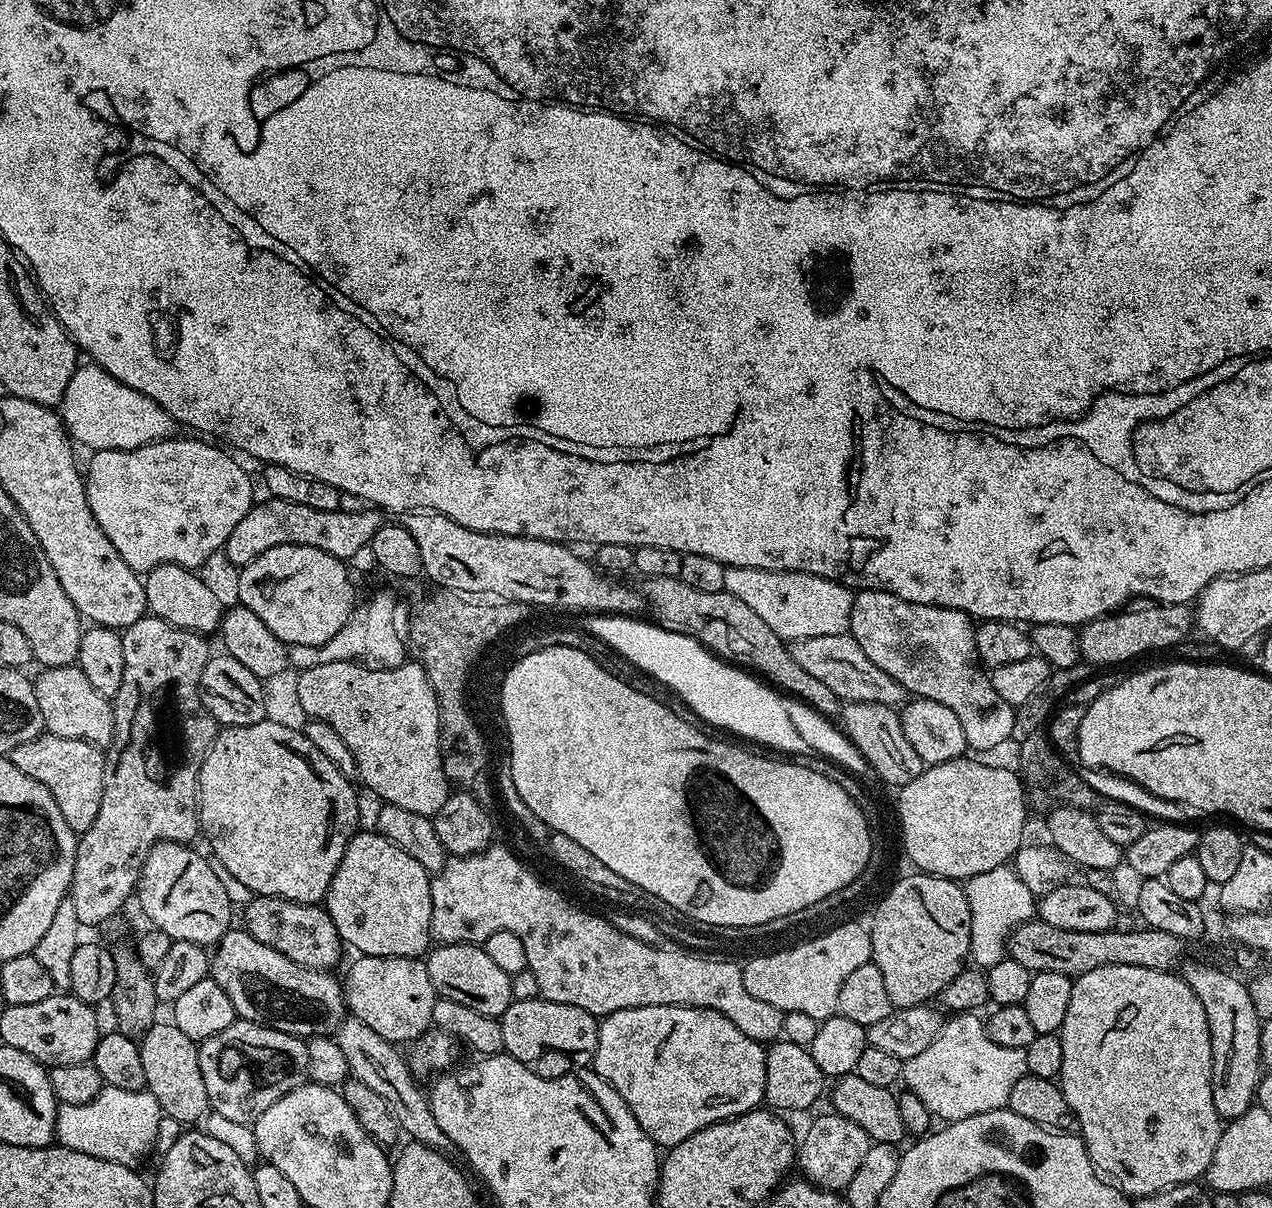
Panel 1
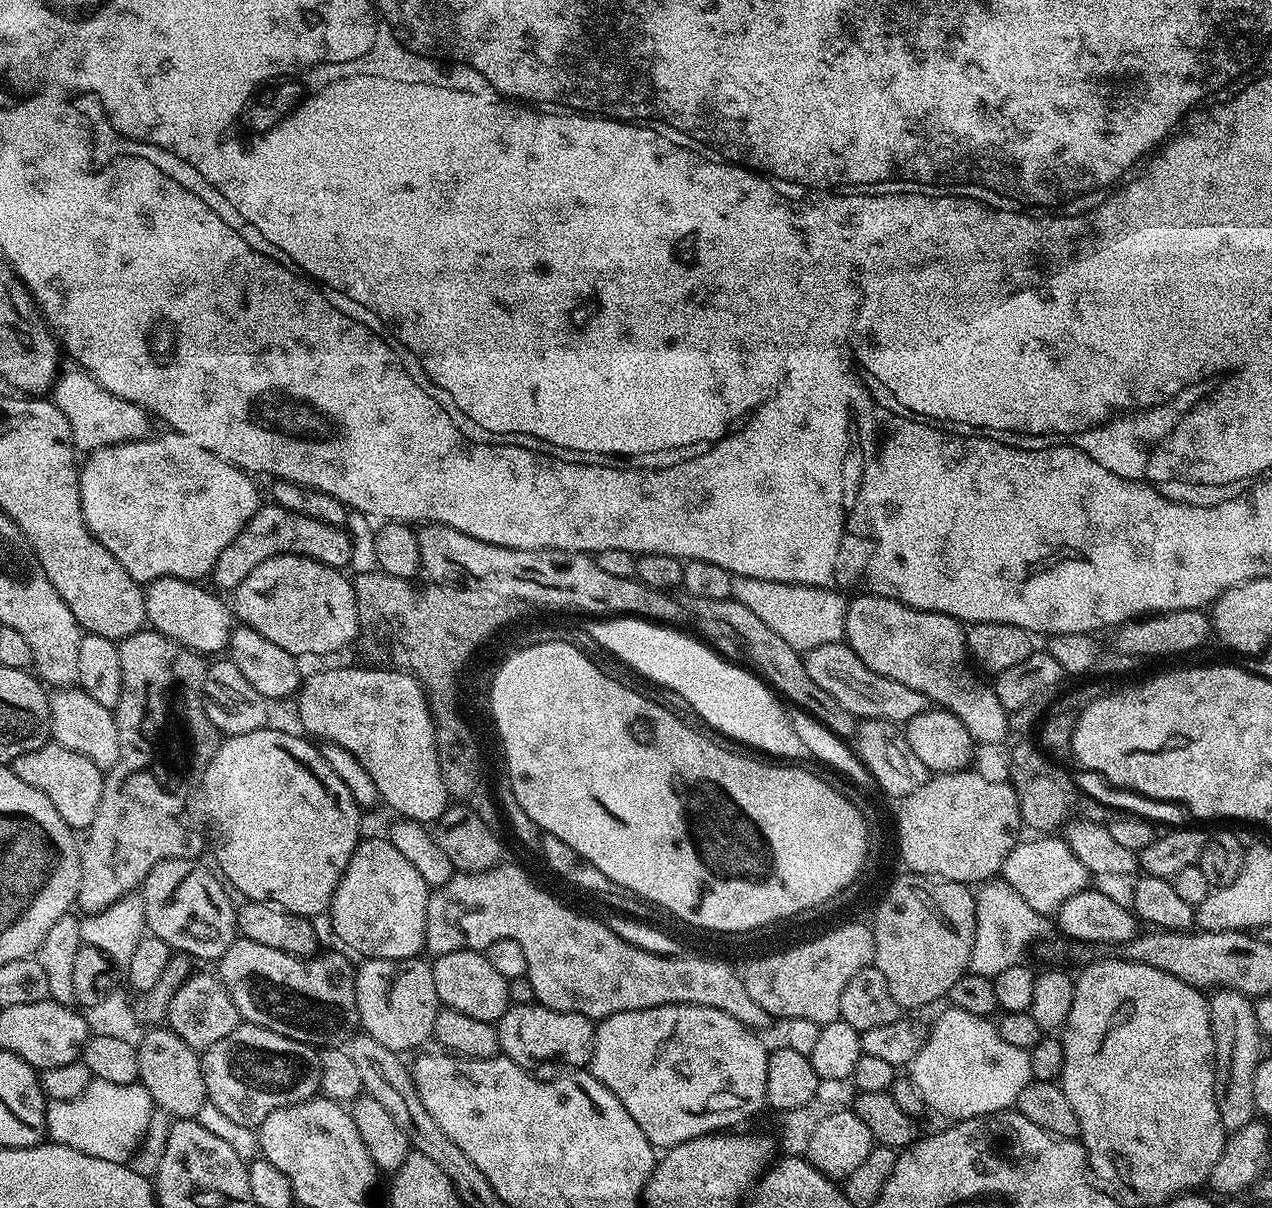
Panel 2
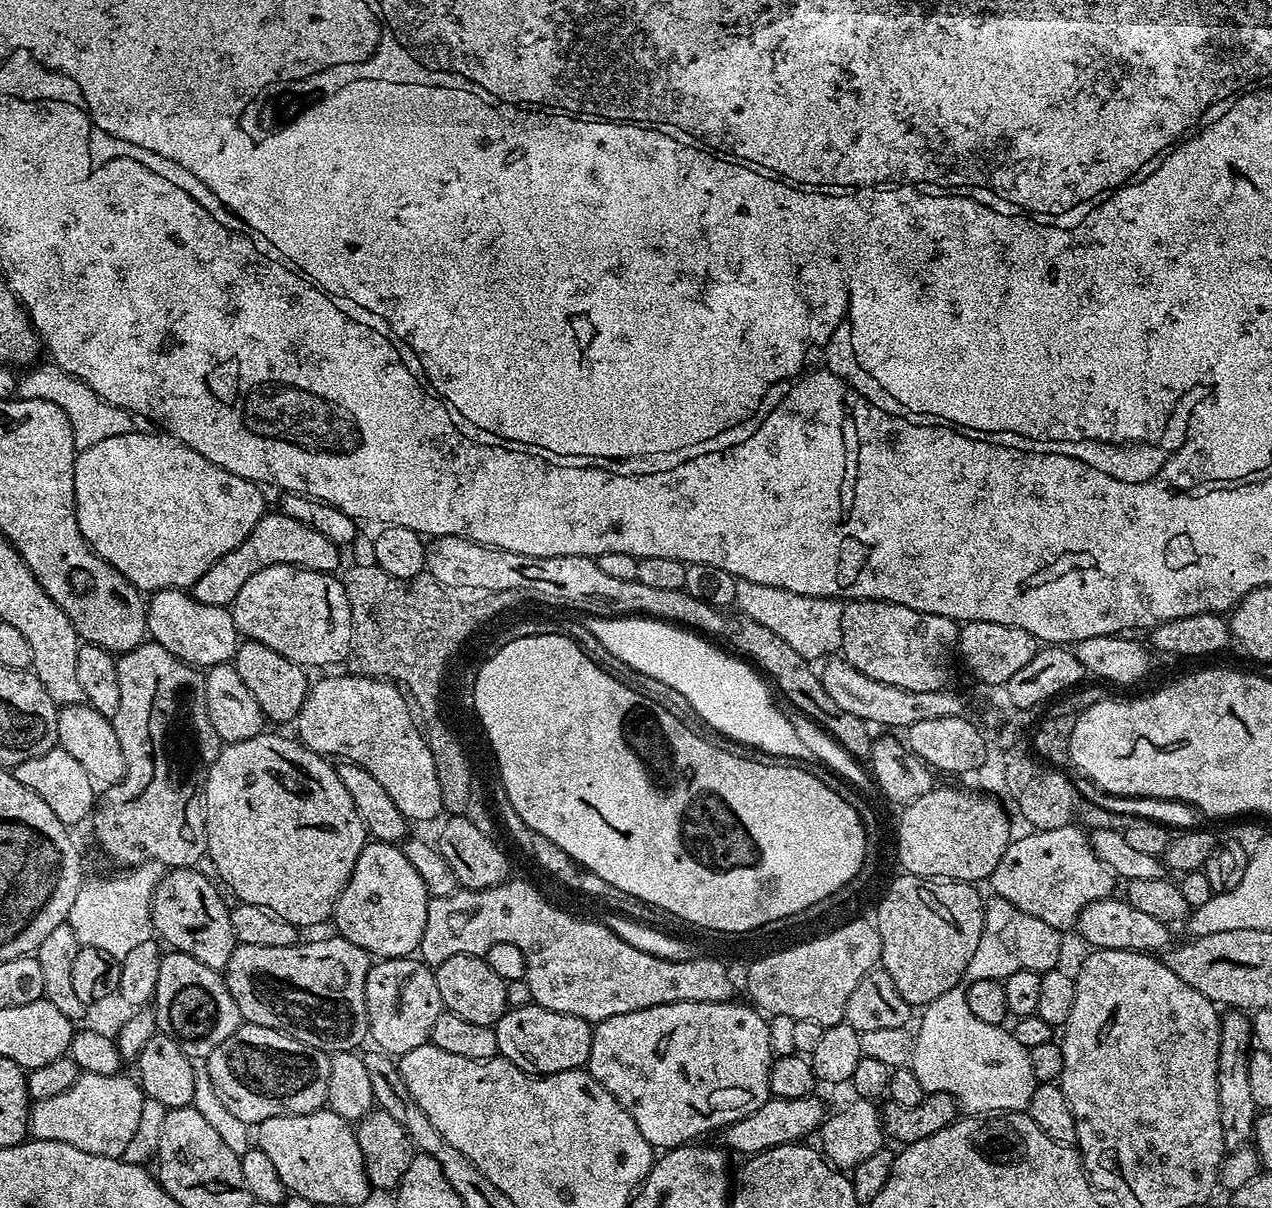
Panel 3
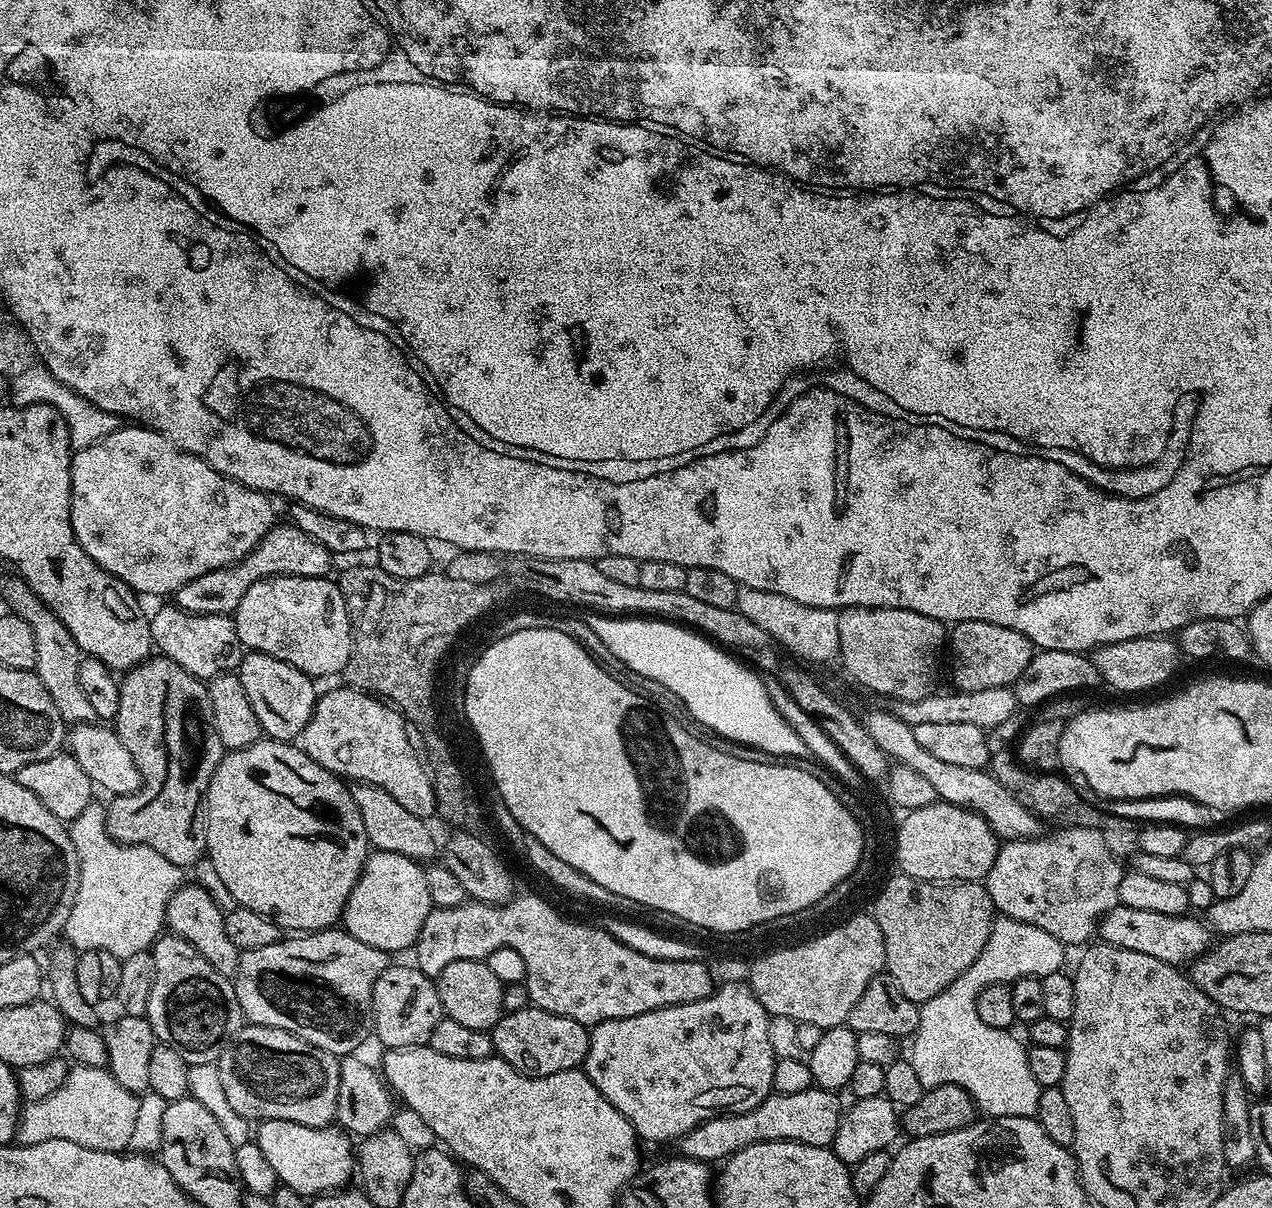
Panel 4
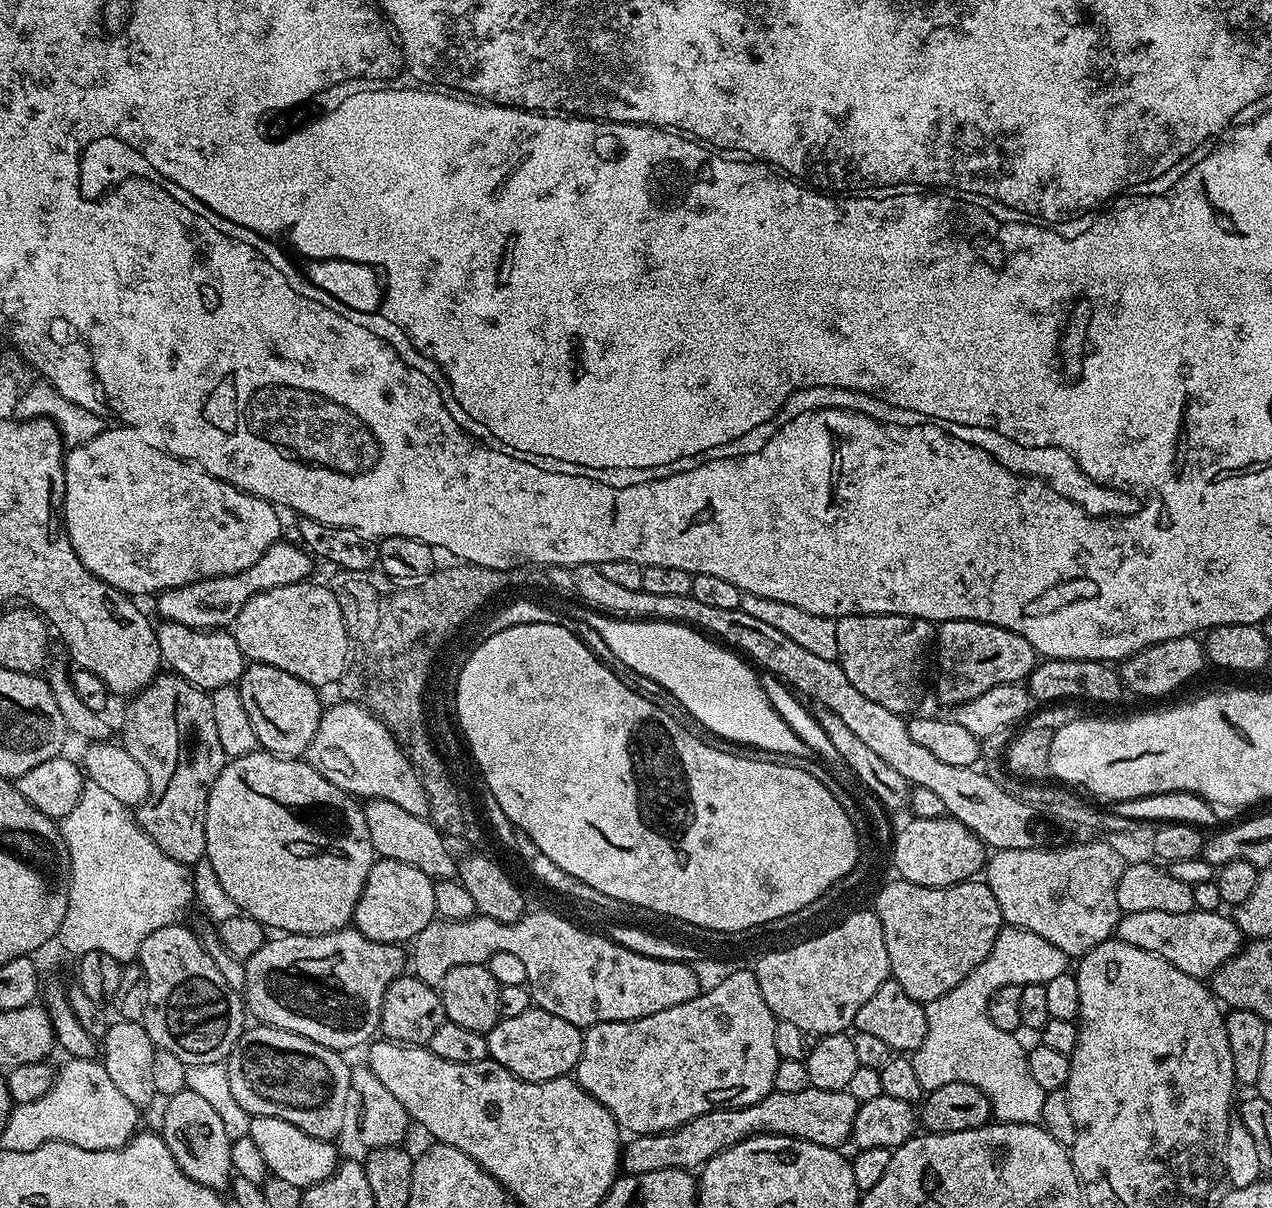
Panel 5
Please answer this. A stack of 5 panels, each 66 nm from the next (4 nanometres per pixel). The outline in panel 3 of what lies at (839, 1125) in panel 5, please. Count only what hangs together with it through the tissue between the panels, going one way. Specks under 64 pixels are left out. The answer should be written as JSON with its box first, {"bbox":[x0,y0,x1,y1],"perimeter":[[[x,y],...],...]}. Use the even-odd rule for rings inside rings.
{"bbox":[722,1094,826,1157],"perimeter":[[[813,1094],[802,1098],[778,1098],[772,1096],[754,1114],[746,1114],[746,1118],[738,1118],[738,1122],[727,1124],[722,1130],[724,1136],[723,1147],[729,1153],[741,1152],[741,1157],[755,1156],[758,1152],[765,1152],[774,1146],[794,1144],[803,1141],[817,1131],[826,1119],[824,1104],[819,1095]]]}

